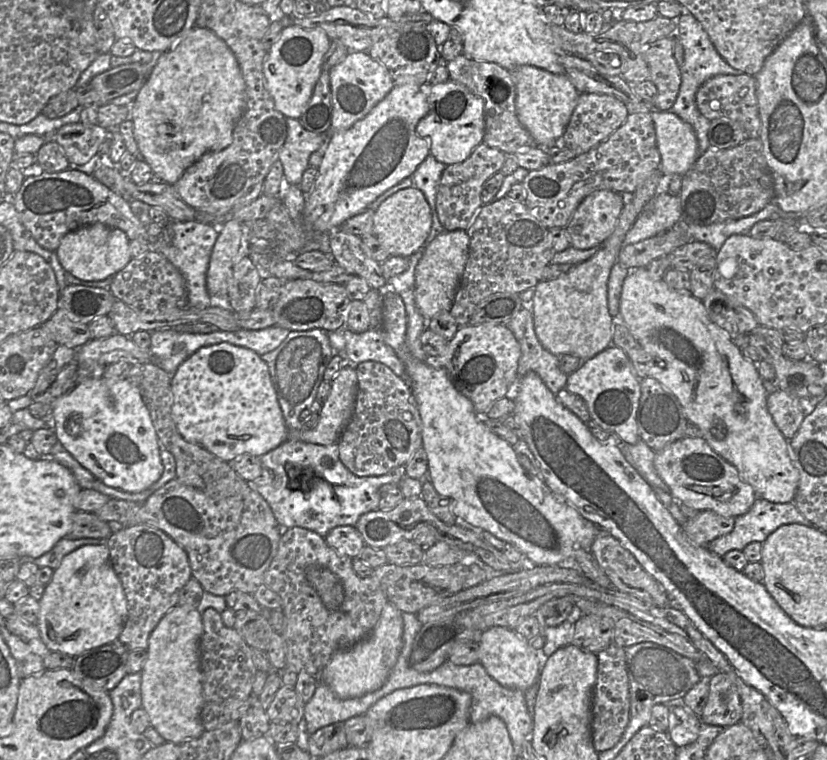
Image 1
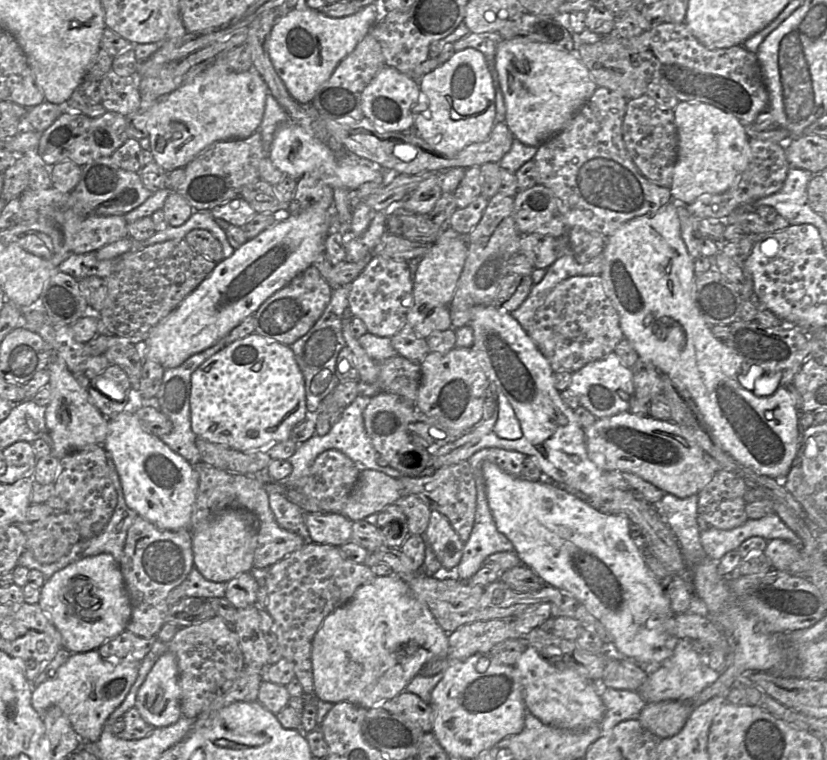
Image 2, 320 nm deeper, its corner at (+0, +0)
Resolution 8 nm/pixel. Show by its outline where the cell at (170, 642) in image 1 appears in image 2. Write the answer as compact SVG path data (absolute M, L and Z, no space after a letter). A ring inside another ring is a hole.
M168 650L156 661L140 686L134 707L152 727L166 727L183 716L180 696L177 660Z

